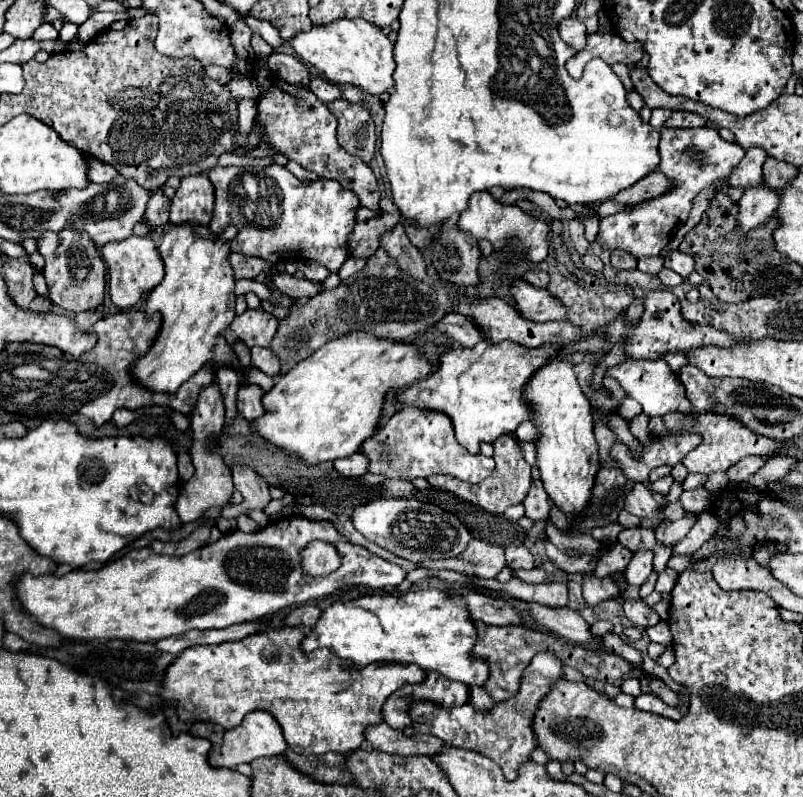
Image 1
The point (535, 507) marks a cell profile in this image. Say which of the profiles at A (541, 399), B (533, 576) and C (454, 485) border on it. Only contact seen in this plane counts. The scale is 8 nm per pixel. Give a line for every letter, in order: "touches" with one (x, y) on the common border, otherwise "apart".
A: touches (545, 490)
B: apart
C: touches (527, 491)

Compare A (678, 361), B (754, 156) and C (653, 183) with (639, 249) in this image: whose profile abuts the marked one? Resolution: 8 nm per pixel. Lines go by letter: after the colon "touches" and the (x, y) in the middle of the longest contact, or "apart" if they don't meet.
A: apart
B: touches (734, 168)
C: touches (659, 194)

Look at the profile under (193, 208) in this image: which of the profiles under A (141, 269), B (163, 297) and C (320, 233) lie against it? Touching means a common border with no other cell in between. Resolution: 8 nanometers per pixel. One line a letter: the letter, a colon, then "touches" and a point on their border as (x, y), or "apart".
A: apart
B: touches (190, 225)
C: touches (214, 197)

